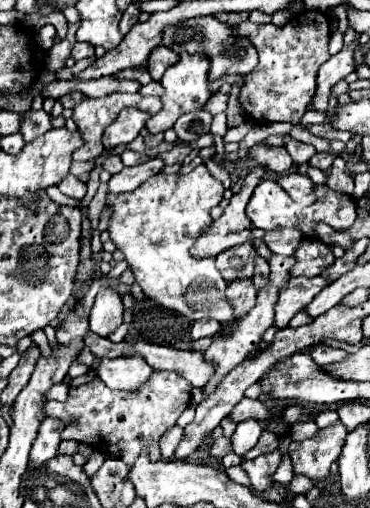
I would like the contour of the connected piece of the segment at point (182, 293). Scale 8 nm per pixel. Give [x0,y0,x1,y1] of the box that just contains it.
[106,165,232,323]

